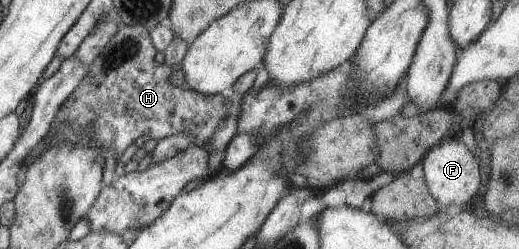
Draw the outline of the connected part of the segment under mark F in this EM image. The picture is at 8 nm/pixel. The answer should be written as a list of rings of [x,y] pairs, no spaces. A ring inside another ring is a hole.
[[[455,136],[445,139],[430,149],[421,160],[424,168],[424,181],[430,194],[438,201],[442,210],[466,208],[466,203],[475,197],[482,187],[479,163],[474,151],[470,150]]]

